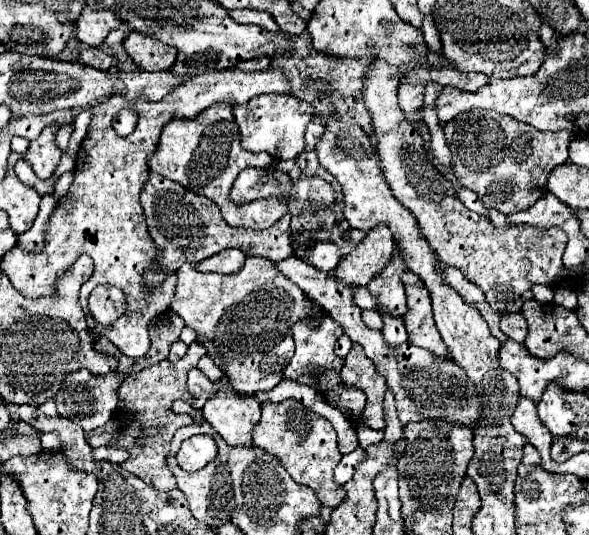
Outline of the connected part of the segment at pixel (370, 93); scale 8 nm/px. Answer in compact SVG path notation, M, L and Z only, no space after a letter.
M376 58L376 60L370 60L366 76L364 76L362 94L364 94L364 100L366 100L366 108L372 116L376 150L378 150L378 156L380 156L380 168L382 168L382 174L386 178L386 184L390 186L396 200L400 200L416 216L422 236L434 248L434 252L438 254L442 264L460 268L470 282L474 282L476 286L482 288L488 304L494 310L518 312L522 308L522 302L532 298L532 284L546 284L546 286L556 284L556 278L562 270L562 254L564 254L564 248L566 248L566 234L558 226L538 228L538 226L520 224L520 226L496 228L496 226L492 226L492 222L488 222L488 218L478 216L476 212L468 210L458 200L452 182L448 178L444 178L438 172L438 168L428 160L426 150L424 150L424 140L420 136L418 126L414 122L410 122L398 106L396 90L400 86L400 78L404 74L408 74L410 70L416 70L416 68L418 68L418 62L412 62L412 64L406 64L406 66L392 66L388 62Z

